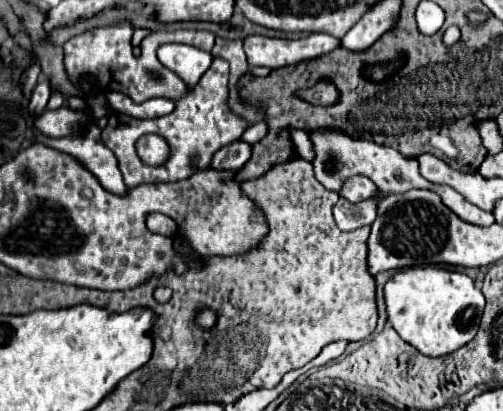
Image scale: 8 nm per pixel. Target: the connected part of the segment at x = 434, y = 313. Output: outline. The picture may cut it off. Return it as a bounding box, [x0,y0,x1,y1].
[385,264,485,356]

